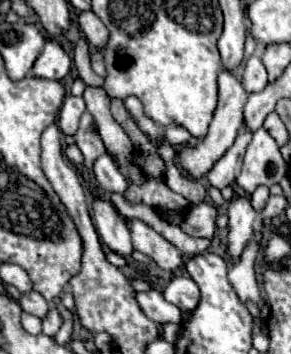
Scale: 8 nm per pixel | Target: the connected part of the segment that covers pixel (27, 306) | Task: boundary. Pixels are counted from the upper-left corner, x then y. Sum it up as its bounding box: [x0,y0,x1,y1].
[18,290,48,318]

